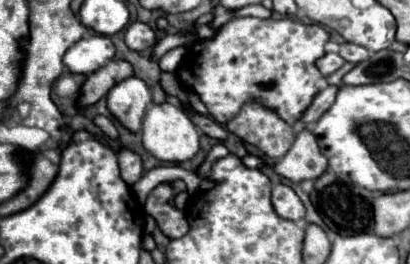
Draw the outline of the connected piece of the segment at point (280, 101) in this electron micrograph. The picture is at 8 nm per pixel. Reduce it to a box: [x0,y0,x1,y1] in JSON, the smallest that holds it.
[177,17,329,125]

